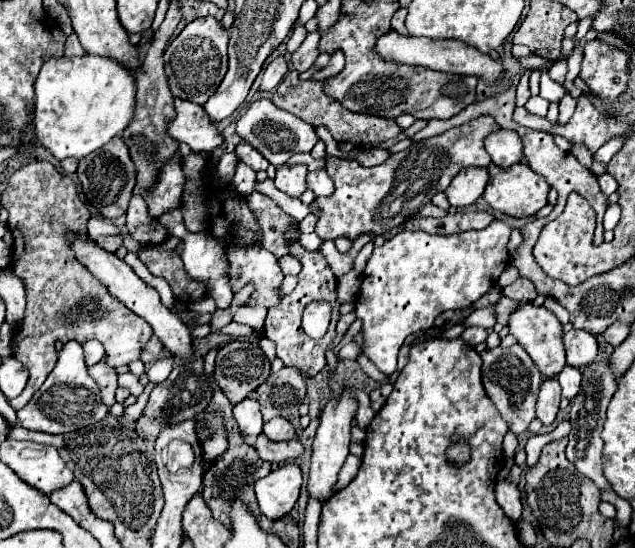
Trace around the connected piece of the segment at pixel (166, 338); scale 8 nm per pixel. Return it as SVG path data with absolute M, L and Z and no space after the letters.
M70 236L70 242L72 242L72 250L76 254L76 258L90 270L94 272L94 276L110 290L112 296L116 296L118 300L122 300L134 314L138 314L140 318L144 318L154 334L160 338L160 342L164 344L164 348L168 352L172 352L174 356L180 356L180 358L190 358L192 356L192 338L190 338L190 330L188 326L176 316L172 314L170 308L166 308L162 302L160 302L160 296L154 288L150 288L148 284L144 284L136 274L134 270L124 262L120 260L116 254L112 252L106 252L102 248L96 246L94 240L82 240L78 236Z

